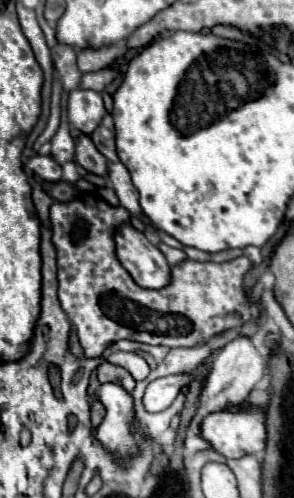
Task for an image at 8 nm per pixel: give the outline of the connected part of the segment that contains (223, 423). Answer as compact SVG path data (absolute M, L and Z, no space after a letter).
M253 389L247 397L247 407L241 411L220 411L205 417L201 425L201 435L227 459L237 459L249 453L261 453L265 449L265 421L267 421L267 405L271 393L267 389Z

